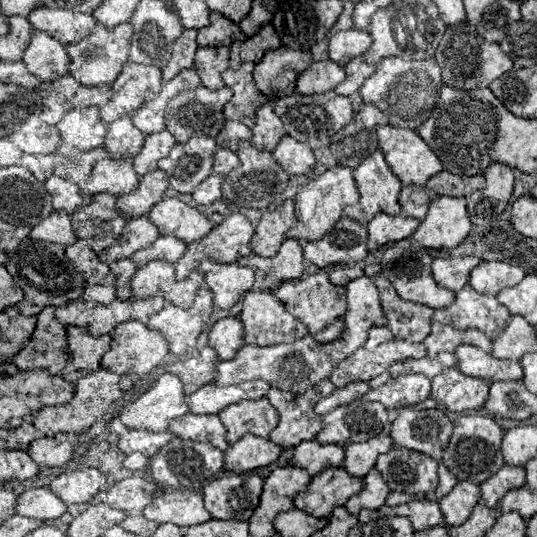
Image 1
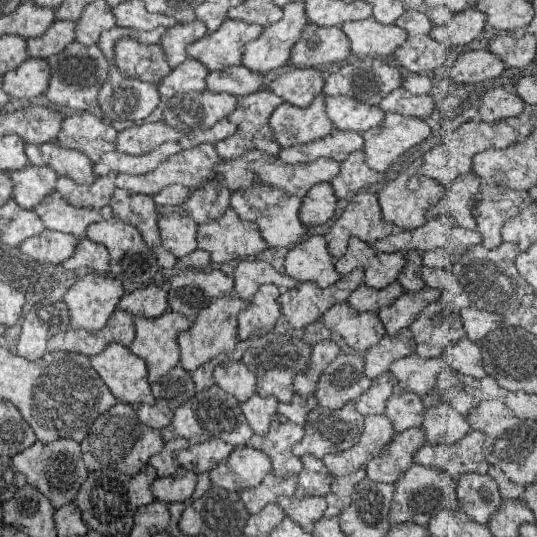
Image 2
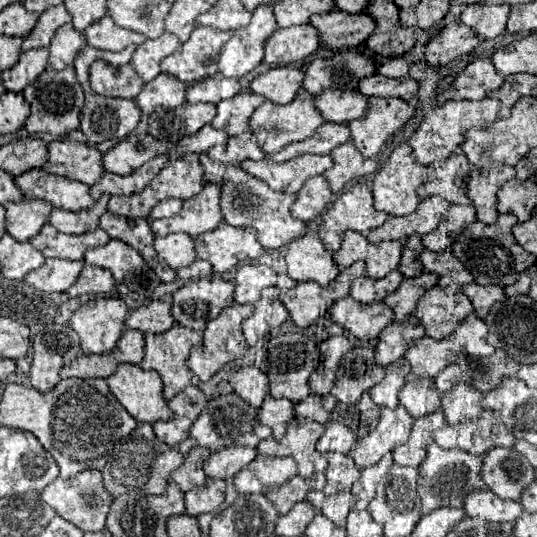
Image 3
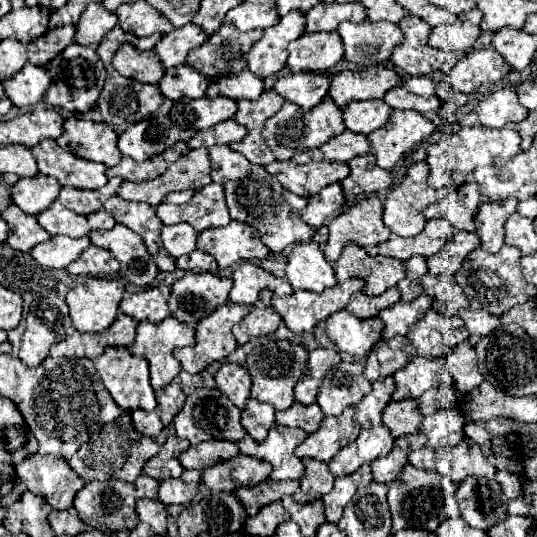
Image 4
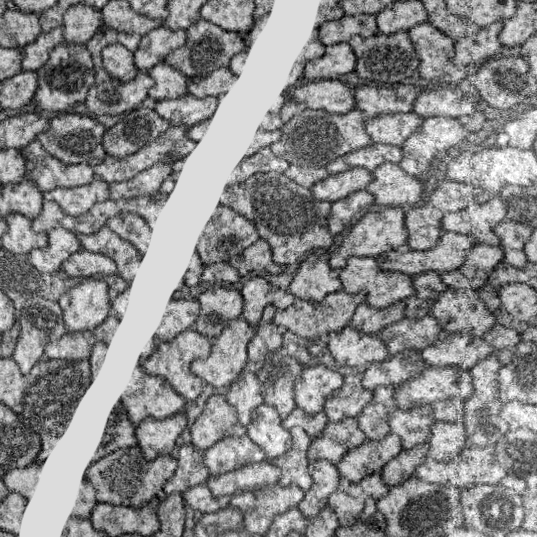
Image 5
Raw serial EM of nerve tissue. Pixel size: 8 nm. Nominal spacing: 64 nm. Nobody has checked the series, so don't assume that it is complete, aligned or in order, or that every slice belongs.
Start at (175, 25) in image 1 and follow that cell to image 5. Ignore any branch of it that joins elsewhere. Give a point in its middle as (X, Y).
(368, 535)

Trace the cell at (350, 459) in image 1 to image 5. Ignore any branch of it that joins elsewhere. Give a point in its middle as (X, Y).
(169, 84)

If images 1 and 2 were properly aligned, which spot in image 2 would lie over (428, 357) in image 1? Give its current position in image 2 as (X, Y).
(116, 169)

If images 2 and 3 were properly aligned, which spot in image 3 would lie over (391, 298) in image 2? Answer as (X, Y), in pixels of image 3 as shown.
(394, 283)

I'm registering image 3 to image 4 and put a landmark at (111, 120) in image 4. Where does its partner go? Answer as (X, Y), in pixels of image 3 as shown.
(94, 141)

